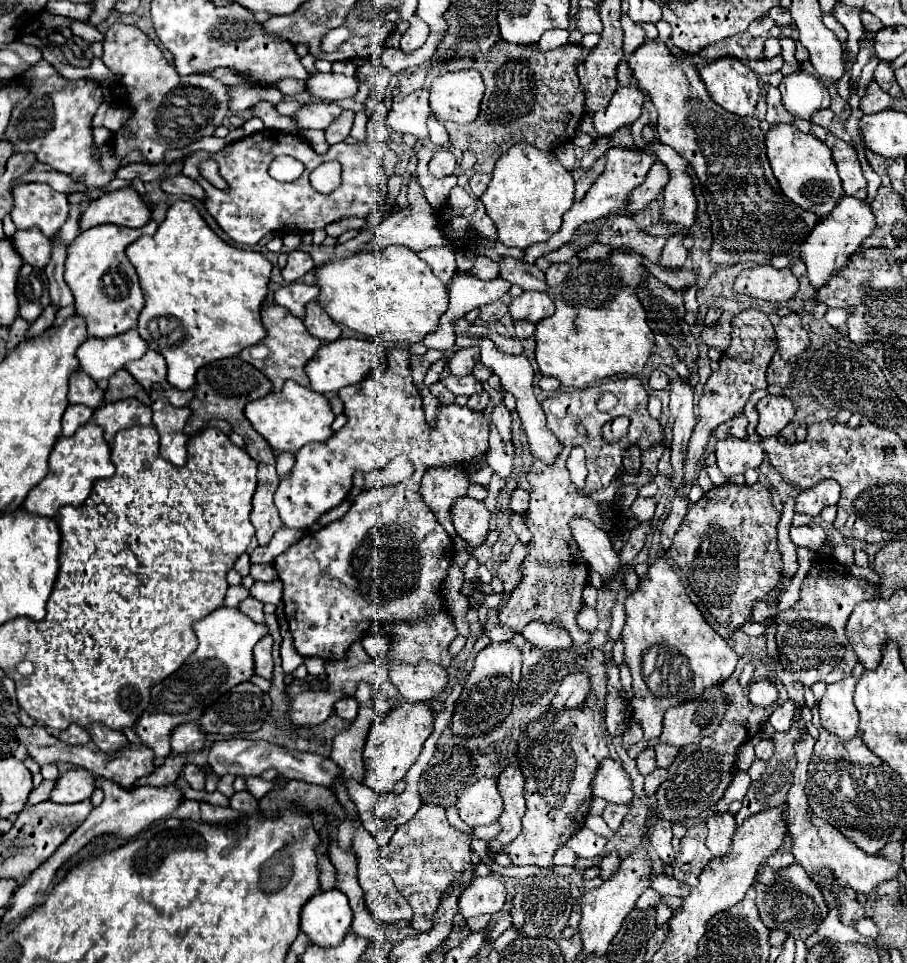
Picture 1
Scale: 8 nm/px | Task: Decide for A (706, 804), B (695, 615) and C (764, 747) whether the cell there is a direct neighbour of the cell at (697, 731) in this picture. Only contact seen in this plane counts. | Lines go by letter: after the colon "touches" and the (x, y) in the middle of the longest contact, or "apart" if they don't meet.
A: touches (717, 726)
B: touches (683, 704)
C: apart

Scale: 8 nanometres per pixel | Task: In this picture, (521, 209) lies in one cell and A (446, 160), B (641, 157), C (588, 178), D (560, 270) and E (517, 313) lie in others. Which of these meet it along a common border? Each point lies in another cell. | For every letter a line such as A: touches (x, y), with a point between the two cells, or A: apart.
A: apart
B: touches (554, 233)
C: touches (574, 187)
D: apart
E: apart

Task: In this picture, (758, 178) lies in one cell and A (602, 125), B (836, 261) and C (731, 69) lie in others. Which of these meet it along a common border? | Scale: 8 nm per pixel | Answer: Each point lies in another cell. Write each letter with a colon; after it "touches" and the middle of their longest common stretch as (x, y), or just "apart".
A: touches (641, 89)
B: touches (807, 236)
C: touches (718, 103)

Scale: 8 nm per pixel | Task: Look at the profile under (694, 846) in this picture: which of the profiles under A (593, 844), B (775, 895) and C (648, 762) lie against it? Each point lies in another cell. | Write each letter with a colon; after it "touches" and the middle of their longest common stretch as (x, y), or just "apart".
A: apart
B: apart
C: apart

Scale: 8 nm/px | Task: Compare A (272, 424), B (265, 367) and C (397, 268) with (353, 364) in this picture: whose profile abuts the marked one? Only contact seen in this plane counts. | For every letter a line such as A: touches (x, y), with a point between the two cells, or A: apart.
A: touches (317, 391)
B: touches (307, 362)
C: touches (373, 339)

